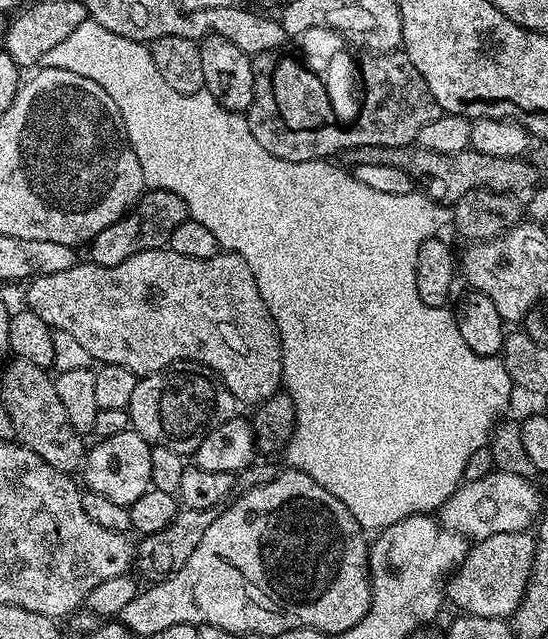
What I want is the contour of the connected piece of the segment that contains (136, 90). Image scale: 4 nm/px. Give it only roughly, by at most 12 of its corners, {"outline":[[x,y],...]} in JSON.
{"outline":[[88,19],[151,189],[252,267],[284,446],[364,531],[441,509],[516,389],[422,191],[268,155]]}

